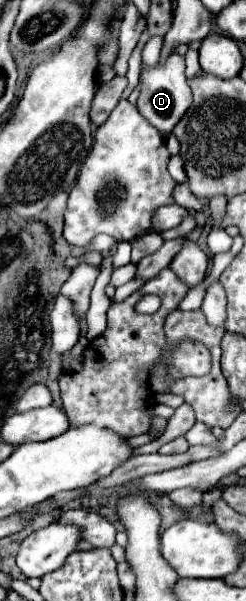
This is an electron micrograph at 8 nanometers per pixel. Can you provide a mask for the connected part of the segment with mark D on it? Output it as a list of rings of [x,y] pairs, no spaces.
[[[173,53],[163,65],[159,63],[155,67],[143,71],[141,79],[143,79],[143,89],[137,99],[137,109],[155,129],[169,135],[173,131],[173,127],[183,119],[187,109],[193,105],[191,87],[185,79],[185,59],[177,53]]]

